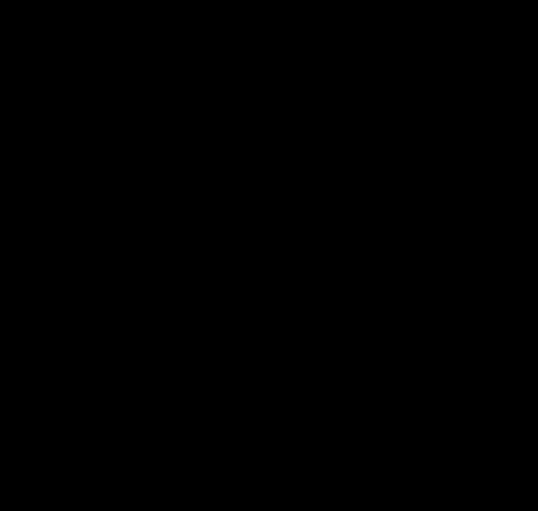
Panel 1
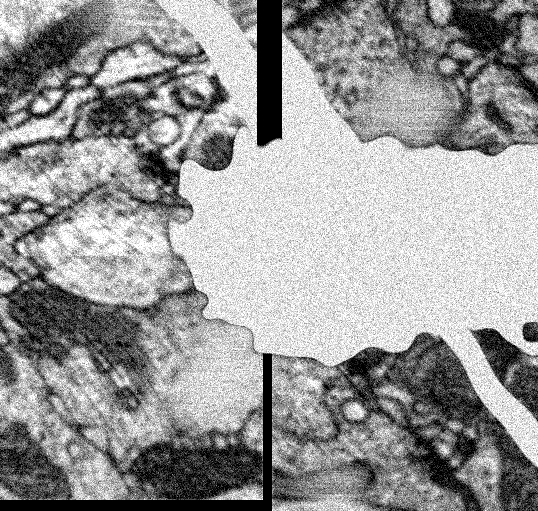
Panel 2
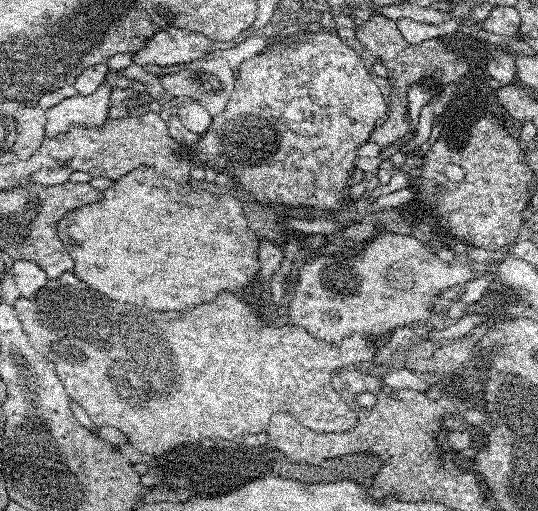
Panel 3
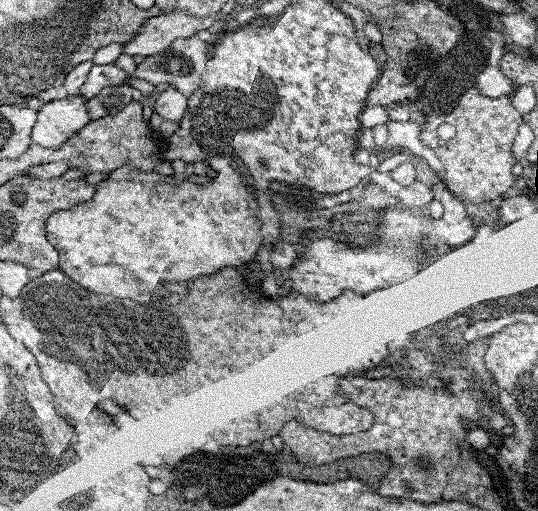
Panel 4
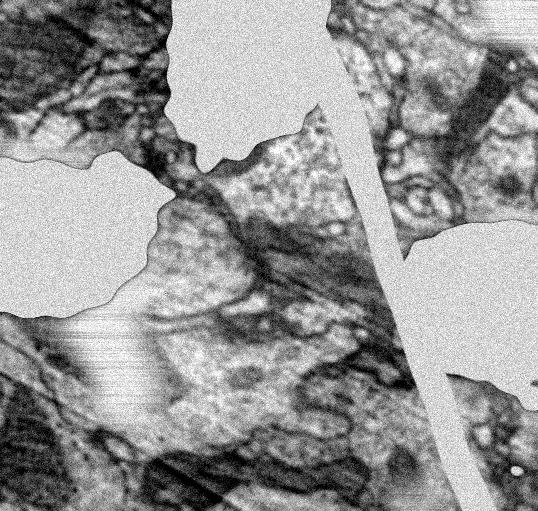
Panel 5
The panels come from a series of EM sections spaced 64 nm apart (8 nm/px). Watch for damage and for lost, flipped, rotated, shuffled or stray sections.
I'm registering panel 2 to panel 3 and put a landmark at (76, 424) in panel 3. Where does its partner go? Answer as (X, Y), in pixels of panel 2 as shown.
(59, 421)

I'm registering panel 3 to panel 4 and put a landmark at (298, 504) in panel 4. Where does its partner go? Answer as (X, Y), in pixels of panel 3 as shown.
(285, 504)

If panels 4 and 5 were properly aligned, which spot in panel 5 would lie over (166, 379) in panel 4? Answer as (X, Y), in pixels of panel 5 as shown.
(156, 412)

